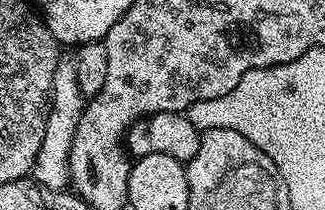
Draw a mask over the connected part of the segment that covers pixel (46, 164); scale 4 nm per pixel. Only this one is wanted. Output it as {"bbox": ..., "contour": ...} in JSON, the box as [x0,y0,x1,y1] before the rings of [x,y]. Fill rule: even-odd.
{"bbox":[32,52,84,190],"contour":[[[66,52],[59,57],[56,64],[56,76],[52,76],[50,114],[46,118],[44,140],[40,144],[40,152],[32,169],[34,181],[47,186],[49,190],[65,190],[70,180],[72,136],[76,136],[76,124],[80,124],[80,116],[84,109],[84,95],[80,92],[76,80],[77,71],[77,57],[73,53]]]}

